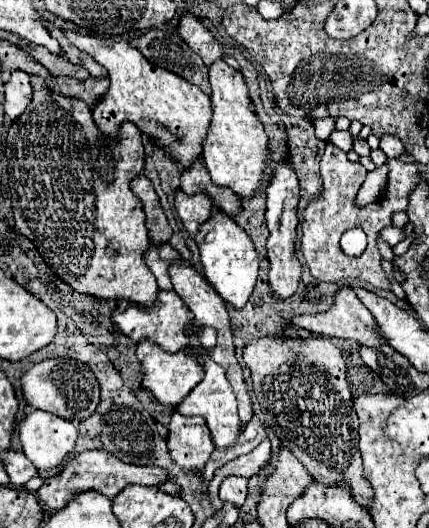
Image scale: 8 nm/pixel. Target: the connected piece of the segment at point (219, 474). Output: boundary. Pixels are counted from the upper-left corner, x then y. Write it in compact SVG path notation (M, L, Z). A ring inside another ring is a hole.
M265 438L253 452L249 452L245 456L239 456L235 460L227 462L225 466L221 466L215 472L213 480L209 482L209 498L211 498L211 504L213 504L215 512L223 506L223 502L217 496L217 490L219 490L219 484L225 480L225 476L231 476L231 474L243 476L243 478L257 476L269 464L269 460L271 460L271 442L269 442L269 438Z

